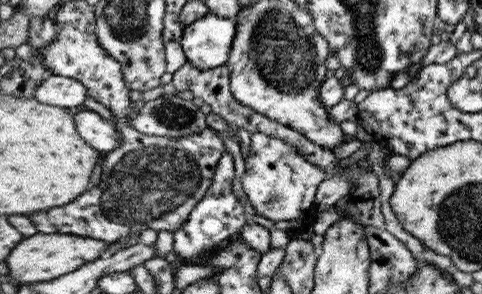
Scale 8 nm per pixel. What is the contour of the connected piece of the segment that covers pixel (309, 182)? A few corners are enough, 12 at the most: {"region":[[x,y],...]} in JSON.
{"region":[[251,134],[241,178],[256,213],[309,222],[326,172]]}

